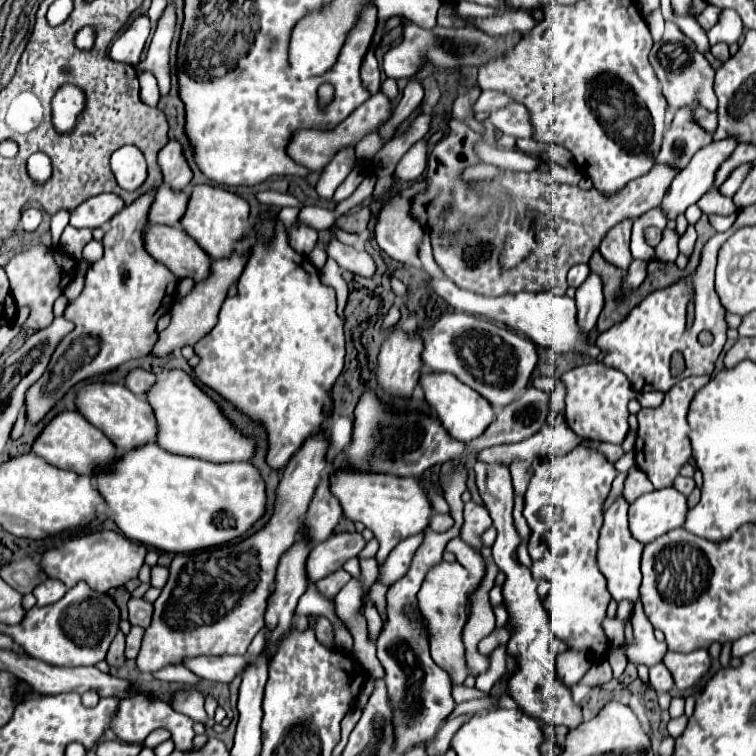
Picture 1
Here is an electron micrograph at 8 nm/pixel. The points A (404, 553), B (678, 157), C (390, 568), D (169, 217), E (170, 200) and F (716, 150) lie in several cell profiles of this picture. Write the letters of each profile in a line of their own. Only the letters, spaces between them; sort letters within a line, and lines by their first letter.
A C
B
D E
F

